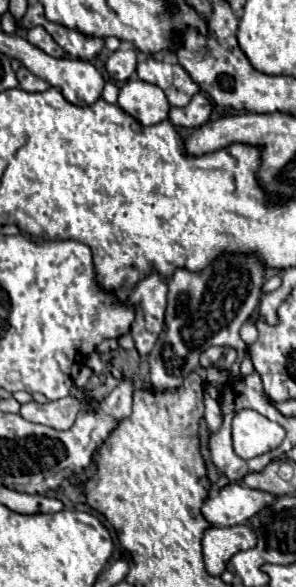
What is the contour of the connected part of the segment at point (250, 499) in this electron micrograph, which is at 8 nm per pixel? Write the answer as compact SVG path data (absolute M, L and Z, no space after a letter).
M230 484L220 490L220 496L204 502L204 518L212 526L238 526L254 518L254 514L272 506L278 498L246 488L242 484Z

